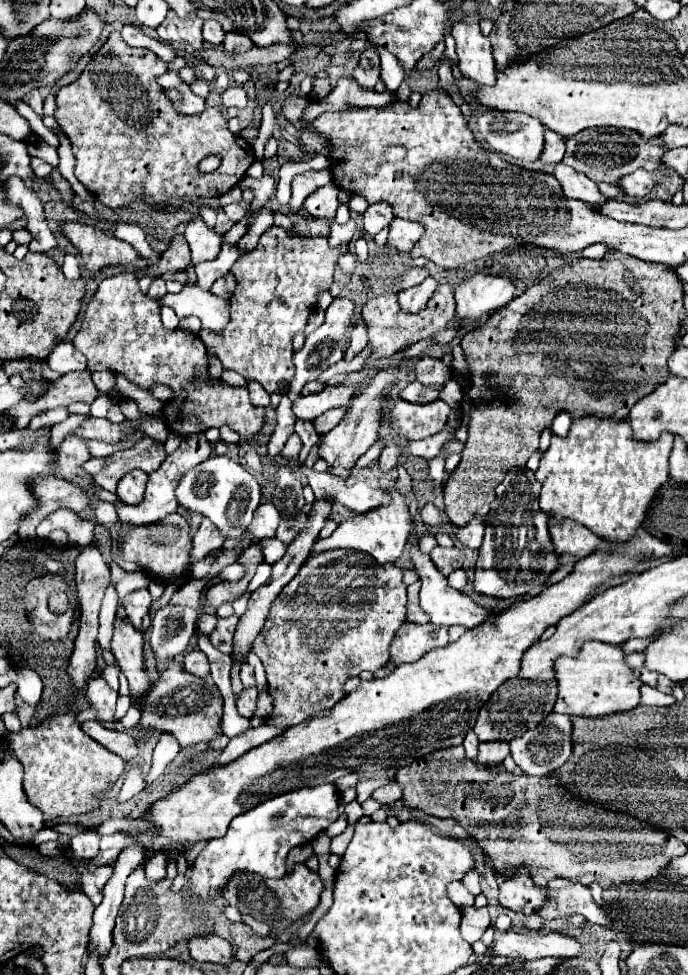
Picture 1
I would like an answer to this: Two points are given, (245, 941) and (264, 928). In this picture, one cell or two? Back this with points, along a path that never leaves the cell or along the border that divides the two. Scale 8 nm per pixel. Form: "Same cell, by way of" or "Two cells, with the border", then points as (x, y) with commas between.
Two cells, with the border (244, 923), (251, 929), (251, 932), (254, 932), (254, 935), (263, 938), (269, 937)

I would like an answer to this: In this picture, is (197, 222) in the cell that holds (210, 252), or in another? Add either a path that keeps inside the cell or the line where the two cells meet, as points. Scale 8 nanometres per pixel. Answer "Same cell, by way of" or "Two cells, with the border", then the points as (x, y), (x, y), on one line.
Same cell, by way of (208, 237)

